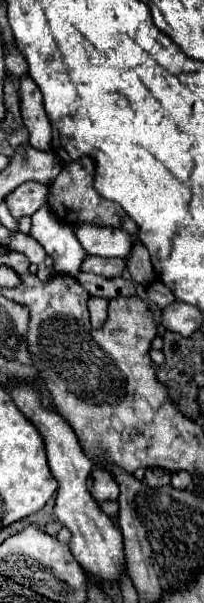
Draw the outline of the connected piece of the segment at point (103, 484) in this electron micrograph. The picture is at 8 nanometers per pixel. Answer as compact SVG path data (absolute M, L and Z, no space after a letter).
M93 469L91 475L93 475L93 489L91 489L93 497L97 501L117 501L119 487L115 479L103 469Z

